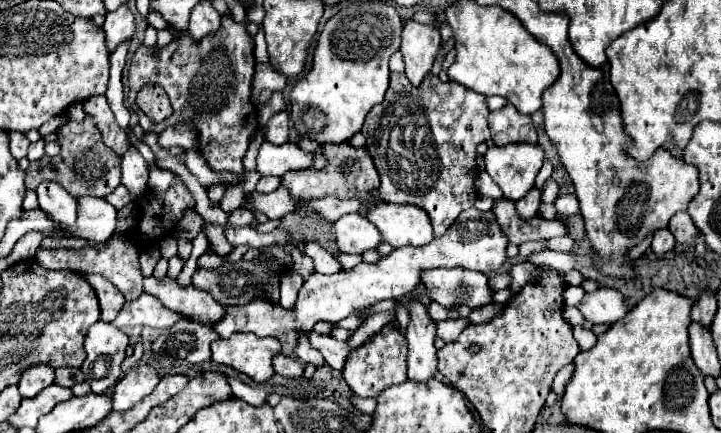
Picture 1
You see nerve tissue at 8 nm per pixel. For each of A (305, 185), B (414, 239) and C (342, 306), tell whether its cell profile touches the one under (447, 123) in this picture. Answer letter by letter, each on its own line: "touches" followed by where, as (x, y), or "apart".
A: touches (377, 173)
B: touches (414, 205)
C: touches (453, 222)

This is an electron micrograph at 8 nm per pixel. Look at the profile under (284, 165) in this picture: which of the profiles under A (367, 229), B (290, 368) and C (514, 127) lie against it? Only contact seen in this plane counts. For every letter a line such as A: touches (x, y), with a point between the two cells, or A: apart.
A: apart
B: apart
C: apart

